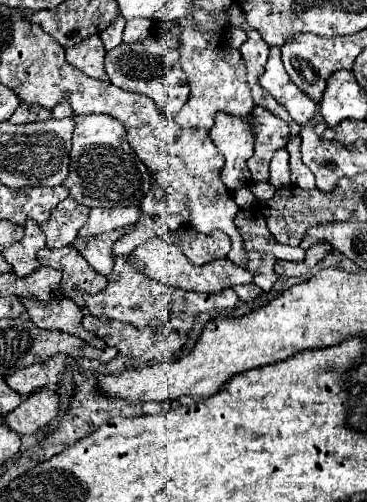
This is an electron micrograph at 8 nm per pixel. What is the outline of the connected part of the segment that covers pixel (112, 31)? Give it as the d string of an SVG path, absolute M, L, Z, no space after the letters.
M118 20L118 22L114 22L112 26L108 26L108 28L100 34L100 38L102 38L102 42L104 42L104 48L106 48L106 50L114 50L116 46L120 46L120 44L122 44L124 24L126 24L126 20Z

